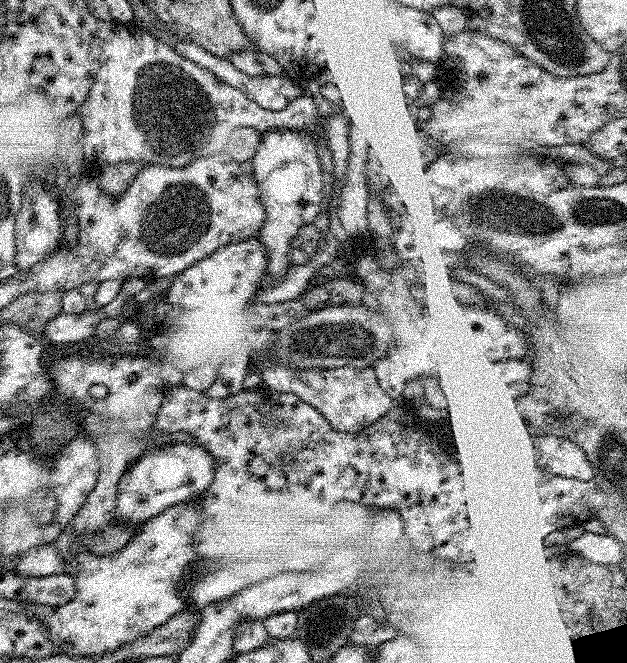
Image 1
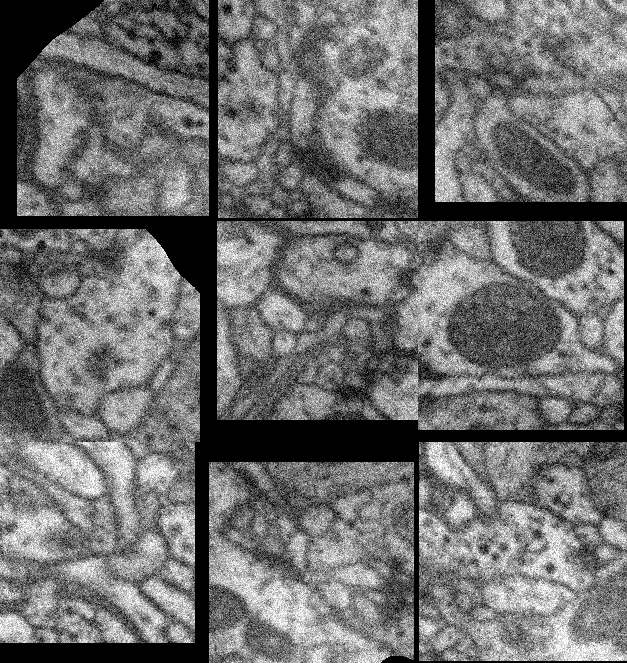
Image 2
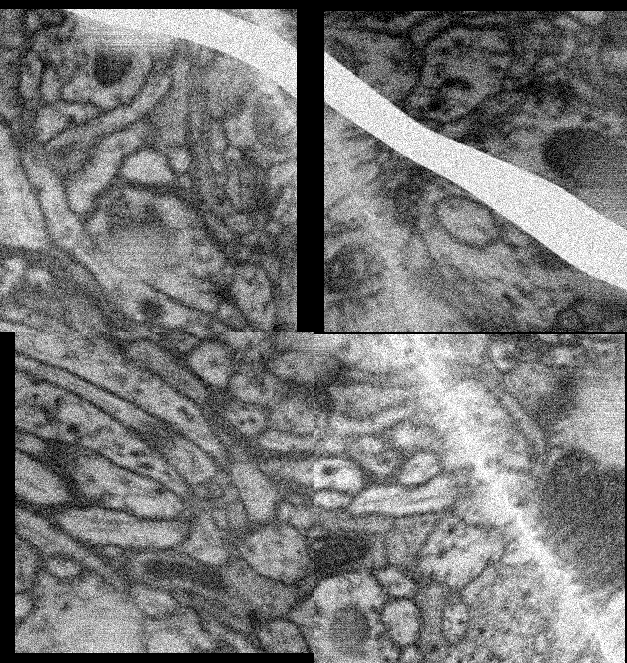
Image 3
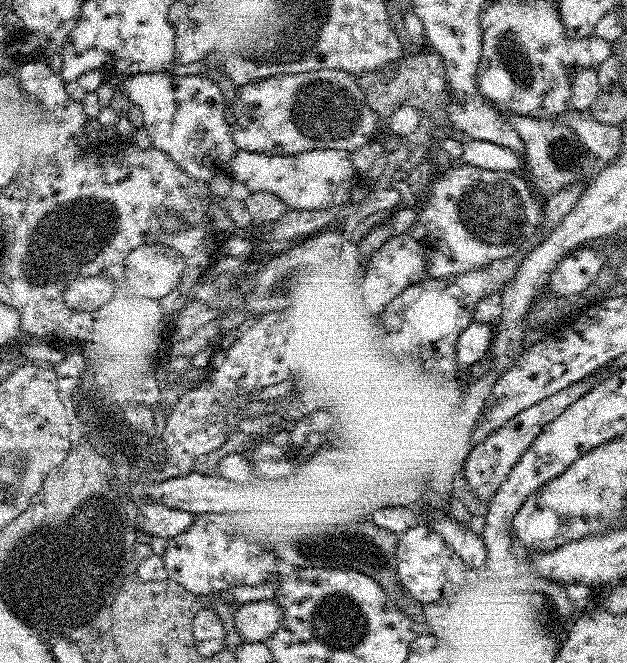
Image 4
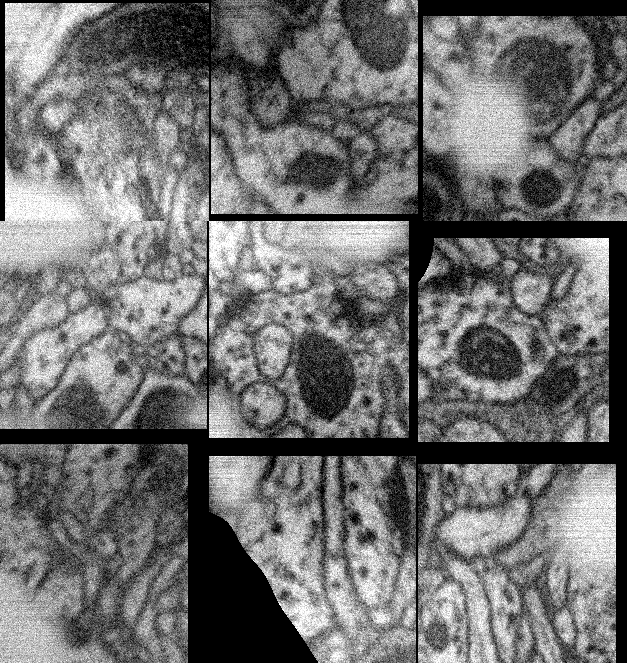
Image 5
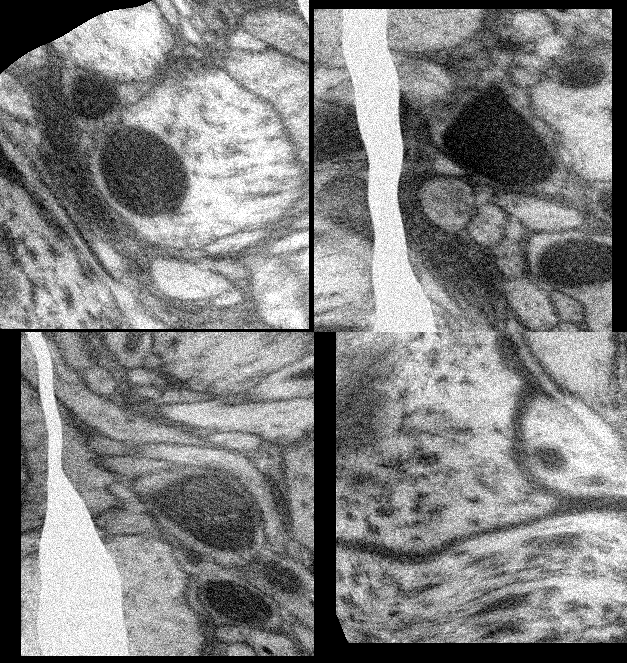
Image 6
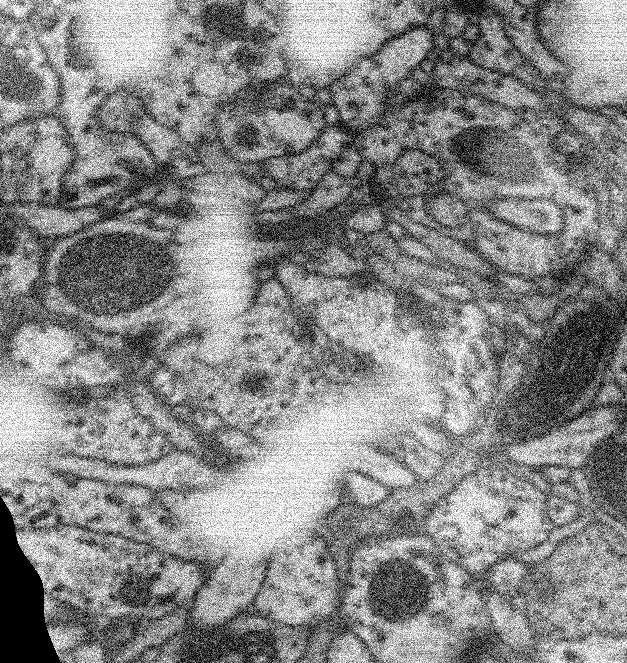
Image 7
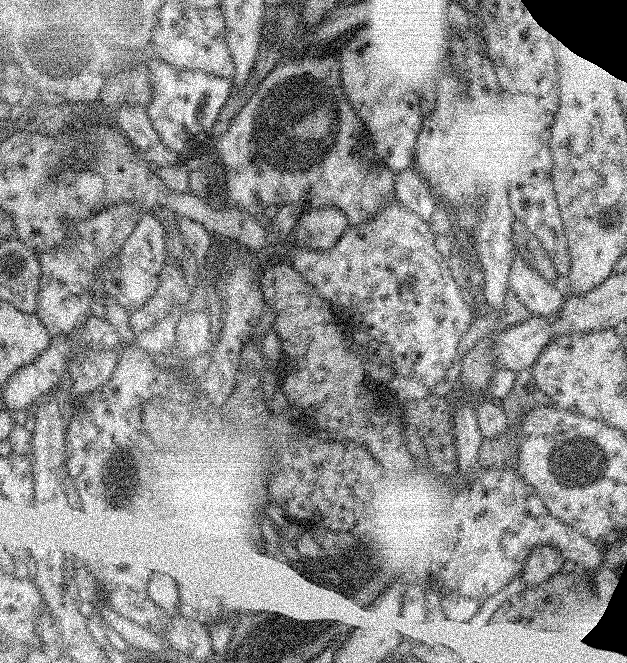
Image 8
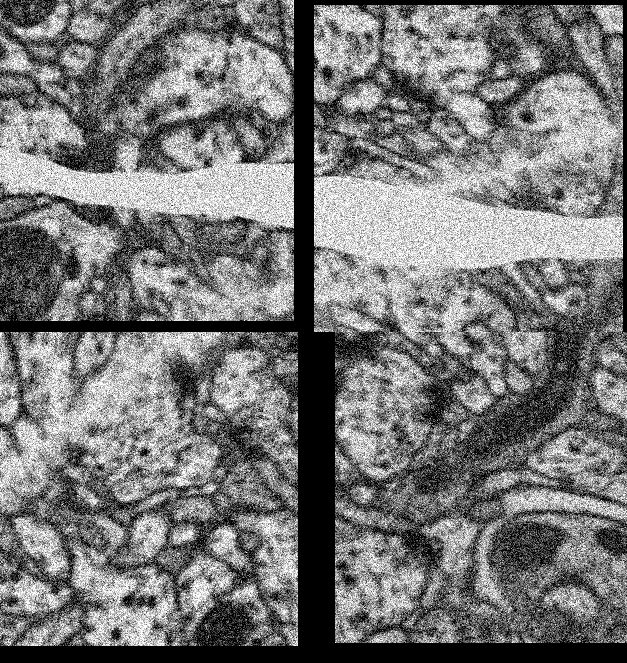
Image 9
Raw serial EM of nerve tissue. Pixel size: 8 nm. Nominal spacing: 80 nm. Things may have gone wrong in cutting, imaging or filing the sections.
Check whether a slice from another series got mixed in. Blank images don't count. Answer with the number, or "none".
6

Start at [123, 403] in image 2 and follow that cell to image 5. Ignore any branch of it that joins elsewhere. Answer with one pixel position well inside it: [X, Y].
[531, 288]

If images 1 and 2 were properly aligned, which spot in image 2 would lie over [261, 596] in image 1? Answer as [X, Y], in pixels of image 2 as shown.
[153, 586]

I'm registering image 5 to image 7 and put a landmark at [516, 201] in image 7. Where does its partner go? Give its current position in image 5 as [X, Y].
[285, 357]

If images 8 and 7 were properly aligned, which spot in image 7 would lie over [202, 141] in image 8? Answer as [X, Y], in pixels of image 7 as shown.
[143, 185]

